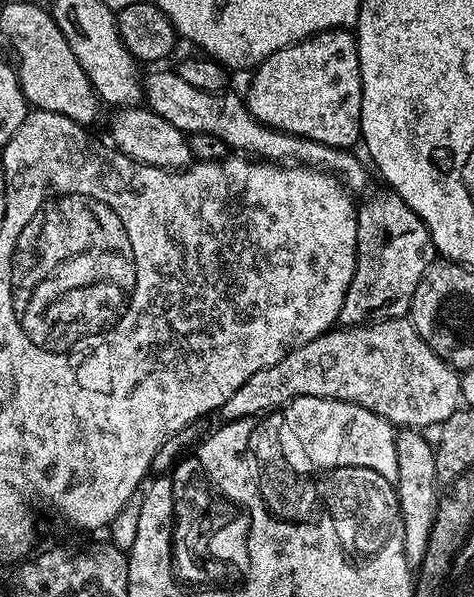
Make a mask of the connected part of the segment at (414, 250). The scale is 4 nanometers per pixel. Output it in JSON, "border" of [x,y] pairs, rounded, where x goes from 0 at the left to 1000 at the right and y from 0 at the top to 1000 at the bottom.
{"border":[[[802,317],[753,345],[753,441],[717,531],[730,548],[808,539],[814,533],[854,533],[884,469],[918,437],[901,375],[859,348],[831,318]]]}

